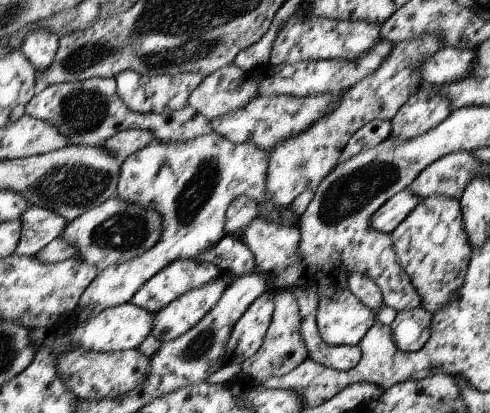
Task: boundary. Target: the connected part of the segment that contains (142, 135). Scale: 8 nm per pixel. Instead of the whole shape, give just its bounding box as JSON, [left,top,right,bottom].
[101,129,153,161]

